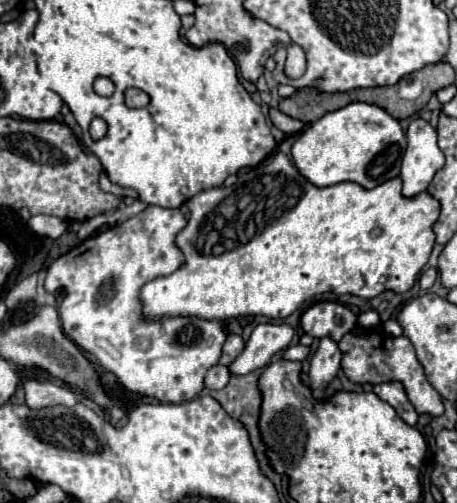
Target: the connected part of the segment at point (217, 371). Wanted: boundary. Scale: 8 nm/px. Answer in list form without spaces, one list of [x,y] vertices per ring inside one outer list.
[[[214,365],[208,373],[206,373],[206,379],[204,379],[204,385],[208,389],[220,389],[220,387],[226,387],[230,379],[230,369],[224,367],[224,365]]]

